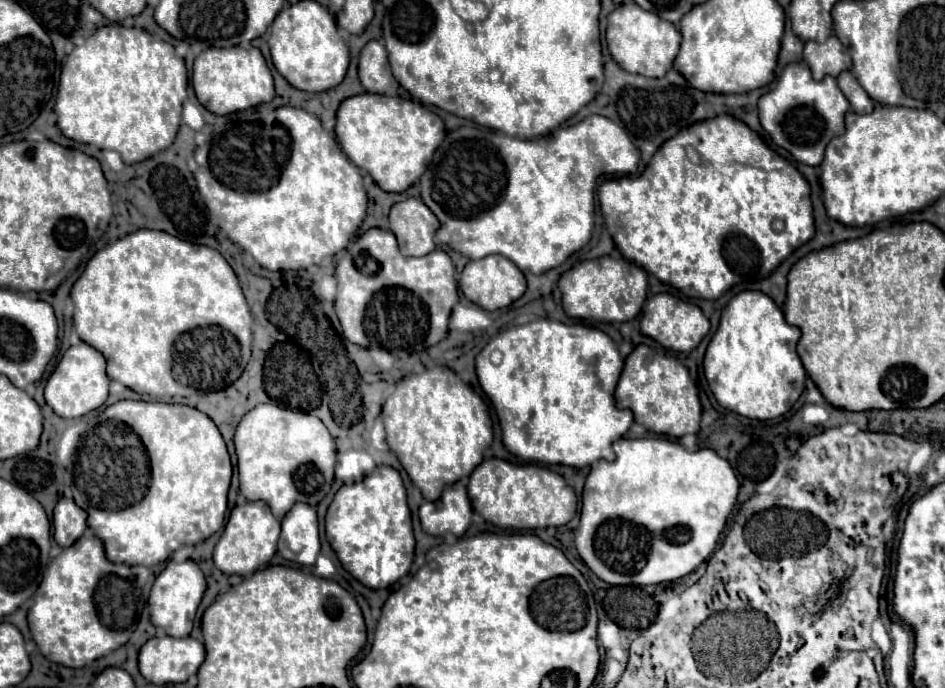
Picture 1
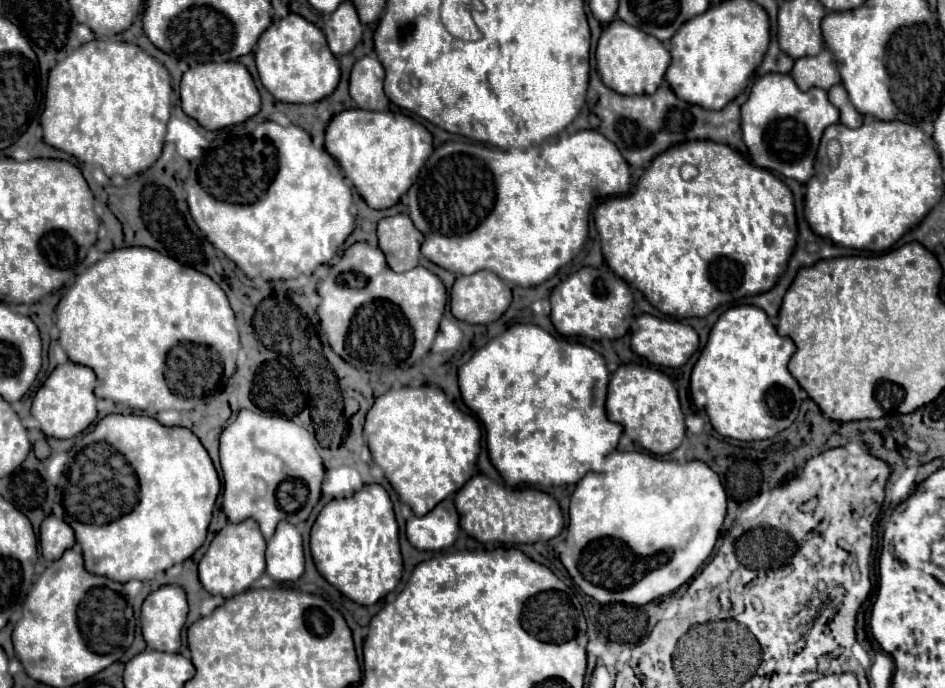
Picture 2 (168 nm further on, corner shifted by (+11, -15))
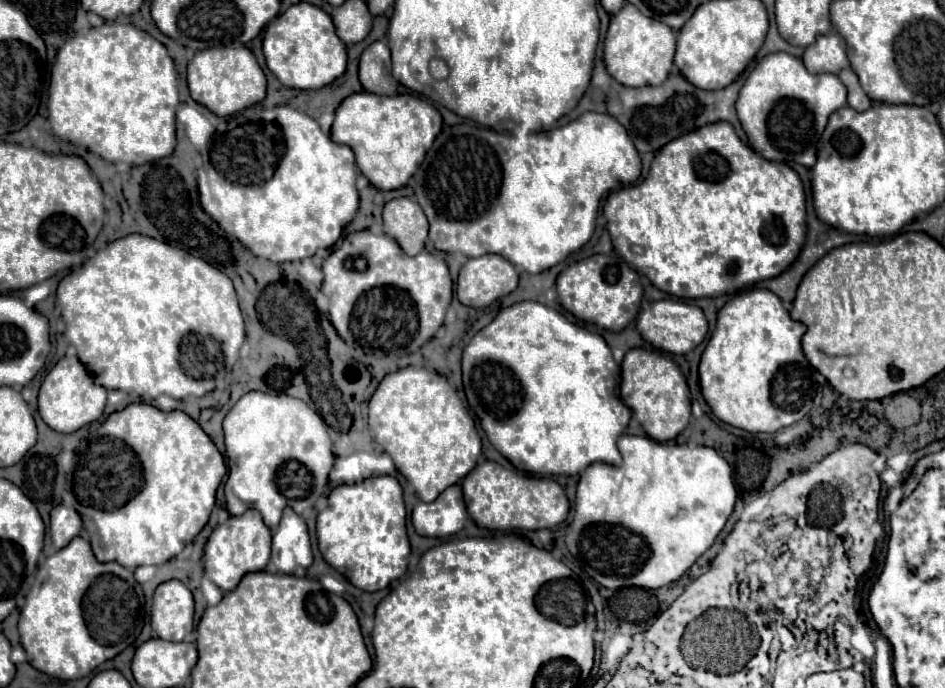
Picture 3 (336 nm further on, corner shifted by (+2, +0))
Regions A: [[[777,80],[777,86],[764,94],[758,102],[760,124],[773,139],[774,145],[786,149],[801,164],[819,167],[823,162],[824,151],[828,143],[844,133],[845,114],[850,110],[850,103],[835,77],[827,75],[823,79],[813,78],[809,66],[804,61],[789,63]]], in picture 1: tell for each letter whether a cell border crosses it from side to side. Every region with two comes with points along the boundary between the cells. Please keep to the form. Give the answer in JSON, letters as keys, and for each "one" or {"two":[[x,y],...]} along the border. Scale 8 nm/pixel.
{"A":"one"}

